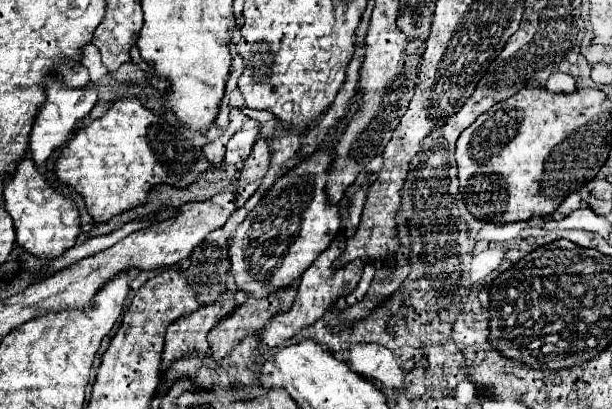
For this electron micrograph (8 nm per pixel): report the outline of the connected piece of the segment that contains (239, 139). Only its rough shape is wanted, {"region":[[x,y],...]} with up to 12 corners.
{"region":[[239,130],[227,144],[223,166],[243,164],[259,130]]}

